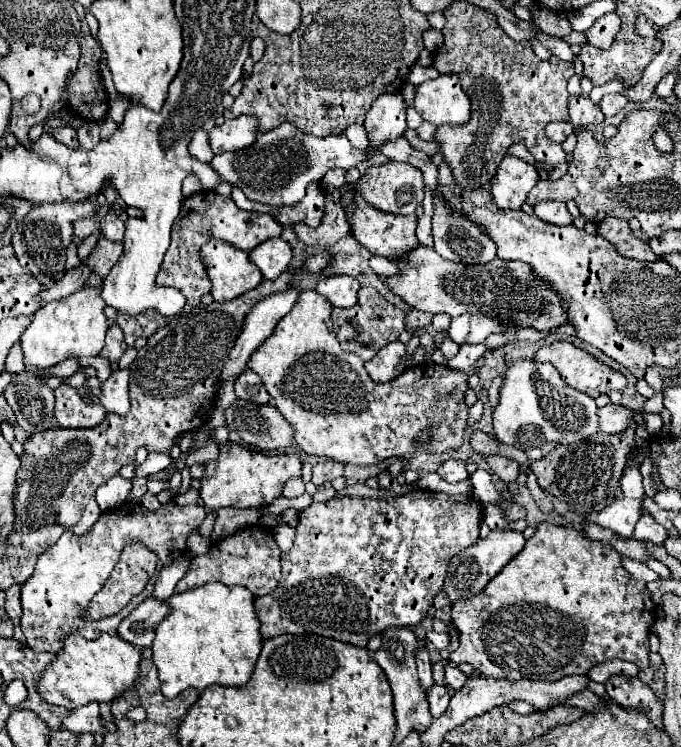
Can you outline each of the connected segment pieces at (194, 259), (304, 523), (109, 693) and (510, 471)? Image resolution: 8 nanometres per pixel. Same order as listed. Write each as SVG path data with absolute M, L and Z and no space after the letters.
M202 191L198 195L186 197L180 215L174 221L172 243L170 243L170 249L166 251L156 283L180 289L186 297L186 307L196 307L200 305L202 295L210 293L210 283L212 283L210 277L206 275L206 265L200 255L200 249L204 243L212 239L222 239L236 245L242 251L252 251L256 245L272 237L280 237L280 233L282 233L282 225L272 215L242 211L236 207L236 203L230 197L222 197L212 191Z
M412 489L392 501L340 497L326 503L312 503L300 511L294 547L282 553L282 577L278 587L270 595L256 599L262 637L316 633L366 647L368 639L386 627L418 625L432 607L432 599L442 591L450 559L478 541L480 523L482 505L472 493L448 495Z
M102 633L96 641L88 641L80 635L68 635L64 649L56 655L56 661L42 673L38 693L52 705L66 709L78 709L92 701L114 701L126 691L136 689L140 677L140 647L126 643L118 635Z
M484 455L484 461L490 465L492 473L496 473L502 481L516 481L518 477L518 463L508 459L508 457L500 457L500 455Z

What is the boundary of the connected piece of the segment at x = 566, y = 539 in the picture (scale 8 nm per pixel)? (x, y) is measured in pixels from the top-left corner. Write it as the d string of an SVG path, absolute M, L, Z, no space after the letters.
M540 523L536 533L526 541L524 549L486 585L486 591L482 595L476 595L474 599L468 599L466 603L456 603L452 605L452 623L456 625L460 633L460 647L450 653L450 659L458 663L470 663L480 671L484 677L494 677L494 679L508 679L508 681L518 681L518 679L538 679L538 681L558 681L566 675L588 675L594 665L612 661L612 659L622 659L634 663L640 671L648 667L648 635L650 627L656 617L656 603L650 597L650 591L646 589L644 581L636 581L630 577L630 573L622 567L618 551L614 551L612 545L604 541L594 541L586 537L584 531L576 531L572 527L560 527L554 523Z

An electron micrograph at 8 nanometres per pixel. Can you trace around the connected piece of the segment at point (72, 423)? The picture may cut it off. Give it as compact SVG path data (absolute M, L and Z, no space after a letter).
M62 383L56 391L54 417L60 427L78 429L78 427L96 427L106 417L106 409L100 403L86 403L78 391L66 383Z

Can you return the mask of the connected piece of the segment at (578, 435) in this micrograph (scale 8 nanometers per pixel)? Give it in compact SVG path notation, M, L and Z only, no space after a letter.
M518 359L512 365L506 367L506 373L502 377L500 385L500 403L494 409L494 433L500 443L514 445L522 451L528 451L532 447L540 447L544 443L576 443L584 441L598 433L598 407L592 397L572 389L564 383L562 375L558 373L552 363L538 363L534 359Z

